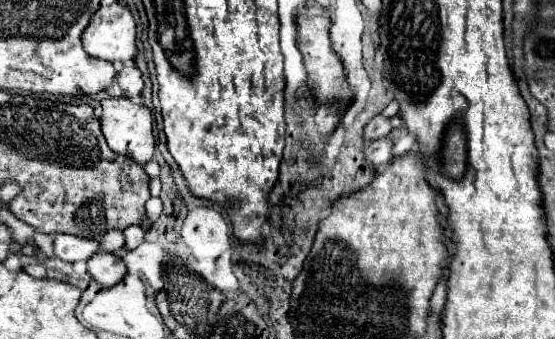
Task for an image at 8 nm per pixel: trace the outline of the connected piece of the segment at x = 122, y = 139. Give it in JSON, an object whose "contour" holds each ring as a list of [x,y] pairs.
{"contour":[[[106,97],[102,99],[102,133],[108,147],[124,157],[134,159],[138,165],[146,165],[154,157],[154,135],[152,135],[152,111],[144,105],[136,105],[126,97]]]}

